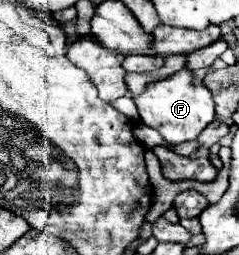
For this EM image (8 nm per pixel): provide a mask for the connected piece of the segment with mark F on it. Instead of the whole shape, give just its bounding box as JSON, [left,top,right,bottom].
[135,70,215,144]

